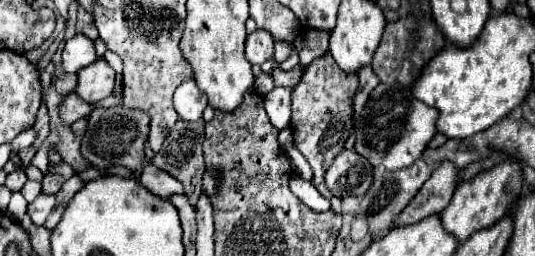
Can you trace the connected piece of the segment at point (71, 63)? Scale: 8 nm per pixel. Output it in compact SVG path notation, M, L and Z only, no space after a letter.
M75 34L71 40L65 42L63 48L63 68L67 73L77 73L87 64L97 59L93 40L85 38L83 34Z

